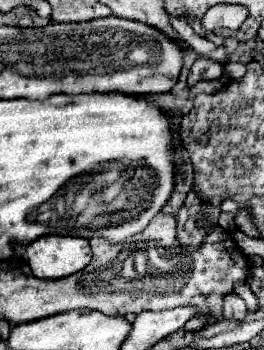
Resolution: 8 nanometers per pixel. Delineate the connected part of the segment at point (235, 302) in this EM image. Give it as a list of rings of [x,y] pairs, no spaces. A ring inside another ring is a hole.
[[[228,292],[226,296],[224,296],[224,318],[228,318],[228,320],[240,320],[240,318],[244,318],[246,316],[246,312],[248,312],[248,308],[246,308],[246,302],[236,294],[236,292]]]

